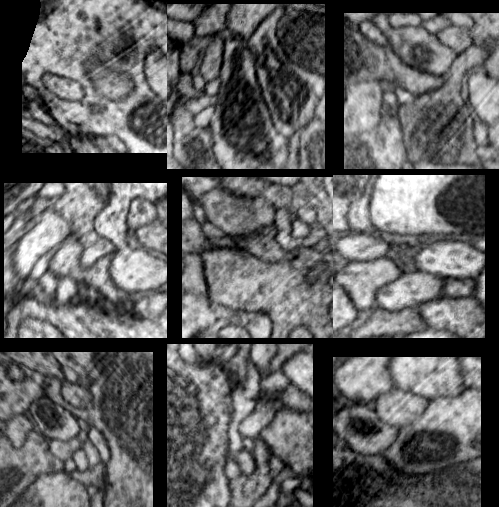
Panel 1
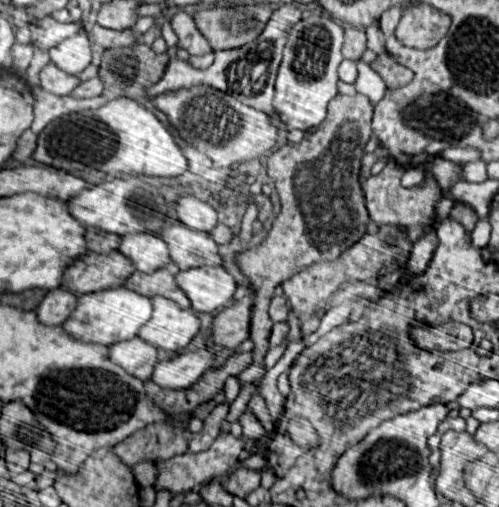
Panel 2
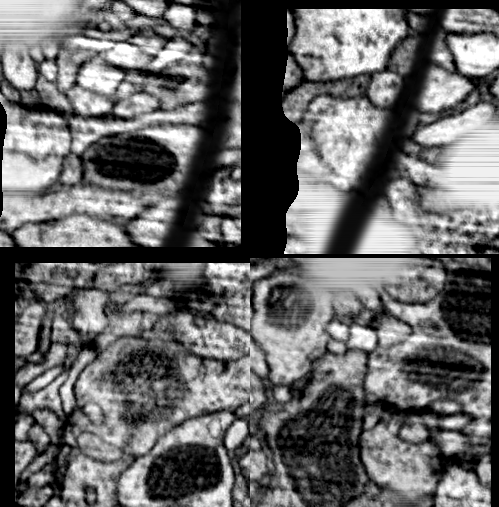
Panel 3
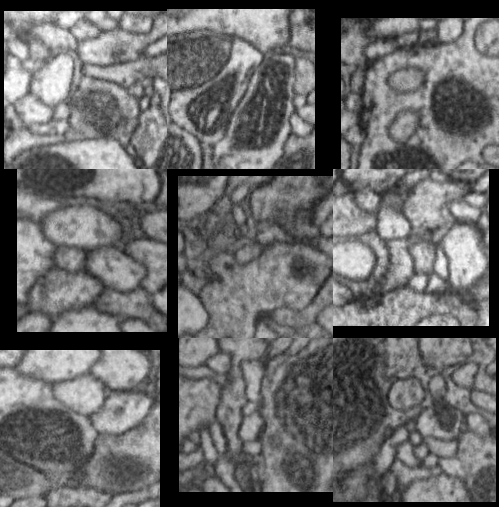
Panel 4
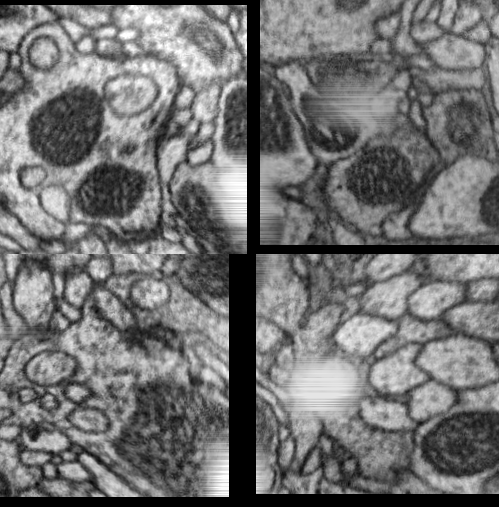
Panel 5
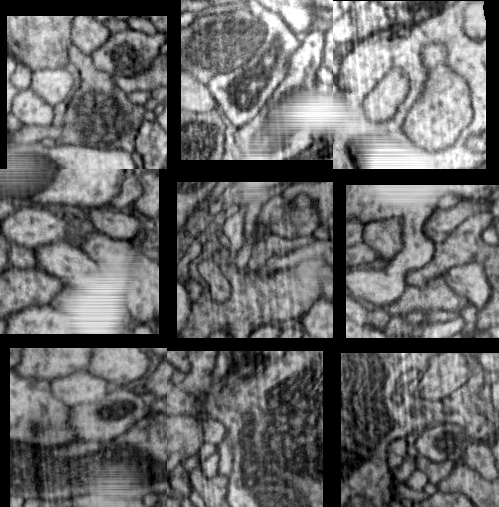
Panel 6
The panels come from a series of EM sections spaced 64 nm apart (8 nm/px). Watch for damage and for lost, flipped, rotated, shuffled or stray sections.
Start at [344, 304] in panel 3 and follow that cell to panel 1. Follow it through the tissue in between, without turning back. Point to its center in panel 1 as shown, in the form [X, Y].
[210, 66]

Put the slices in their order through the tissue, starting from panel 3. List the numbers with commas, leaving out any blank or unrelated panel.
3, 2, 5, 4, 1, 6

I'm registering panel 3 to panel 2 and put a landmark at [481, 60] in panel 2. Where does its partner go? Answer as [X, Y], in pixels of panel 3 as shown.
[479, 312]

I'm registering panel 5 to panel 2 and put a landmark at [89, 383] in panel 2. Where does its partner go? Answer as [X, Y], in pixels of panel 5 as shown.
[467, 427]

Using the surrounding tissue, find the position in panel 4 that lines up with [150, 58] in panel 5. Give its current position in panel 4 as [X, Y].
[394, 49]

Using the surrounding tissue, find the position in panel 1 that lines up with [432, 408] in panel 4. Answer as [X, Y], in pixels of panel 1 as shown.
[54, 407]

